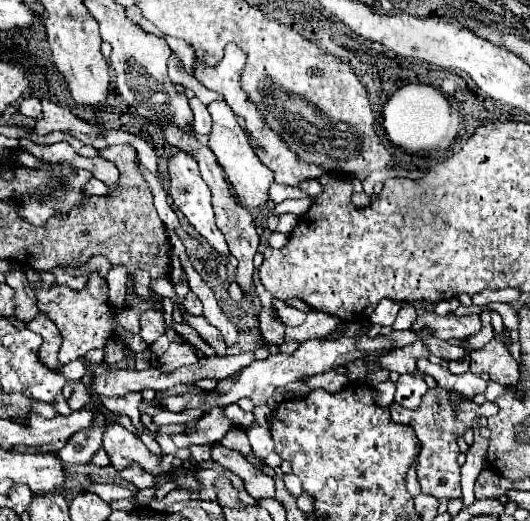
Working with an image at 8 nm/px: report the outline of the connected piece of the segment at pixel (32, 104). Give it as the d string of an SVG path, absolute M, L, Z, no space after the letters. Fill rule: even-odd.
M25 98L19 104L19 112L23 116L31 116L31 118L39 118L41 116L41 100L39 98Z

